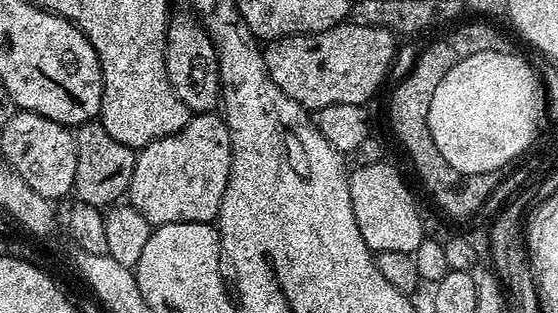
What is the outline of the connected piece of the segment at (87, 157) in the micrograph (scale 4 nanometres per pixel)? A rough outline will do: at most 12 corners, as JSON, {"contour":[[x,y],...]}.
{"contour":[[102,121],[74,131],[74,197],[116,205],[133,180],[136,151]]}

